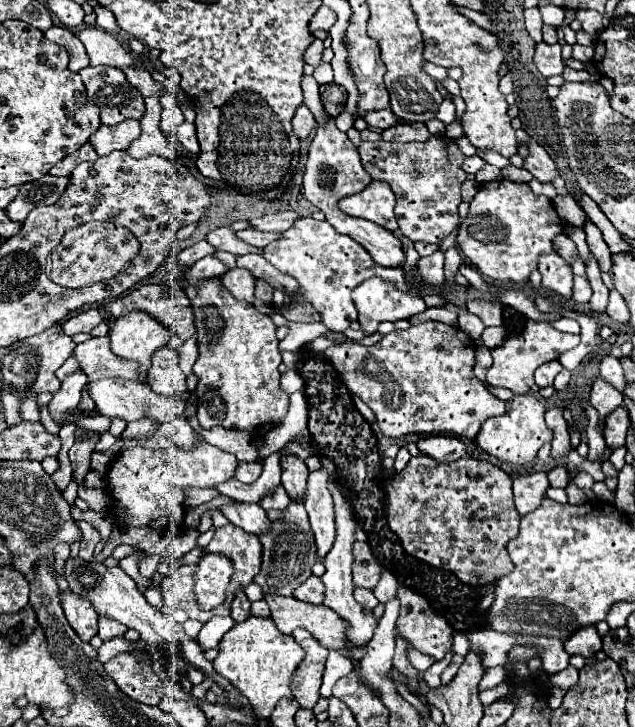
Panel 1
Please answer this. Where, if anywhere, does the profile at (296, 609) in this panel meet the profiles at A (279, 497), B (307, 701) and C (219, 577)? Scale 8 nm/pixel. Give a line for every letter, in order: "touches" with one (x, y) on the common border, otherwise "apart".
A: apart
B: touches (312, 636)
C: apart

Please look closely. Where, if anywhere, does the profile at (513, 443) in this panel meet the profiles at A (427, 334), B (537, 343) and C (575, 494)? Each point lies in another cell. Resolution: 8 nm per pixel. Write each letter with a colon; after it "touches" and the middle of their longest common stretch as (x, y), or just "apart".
A: touches (491, 416)
B: touches (522, 393)
C: apart

